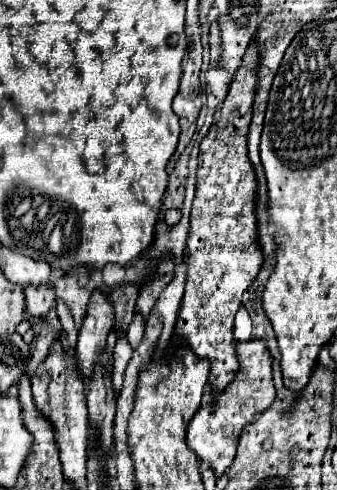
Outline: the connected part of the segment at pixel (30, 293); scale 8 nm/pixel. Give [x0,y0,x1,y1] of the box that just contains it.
[25,283,55,317]

